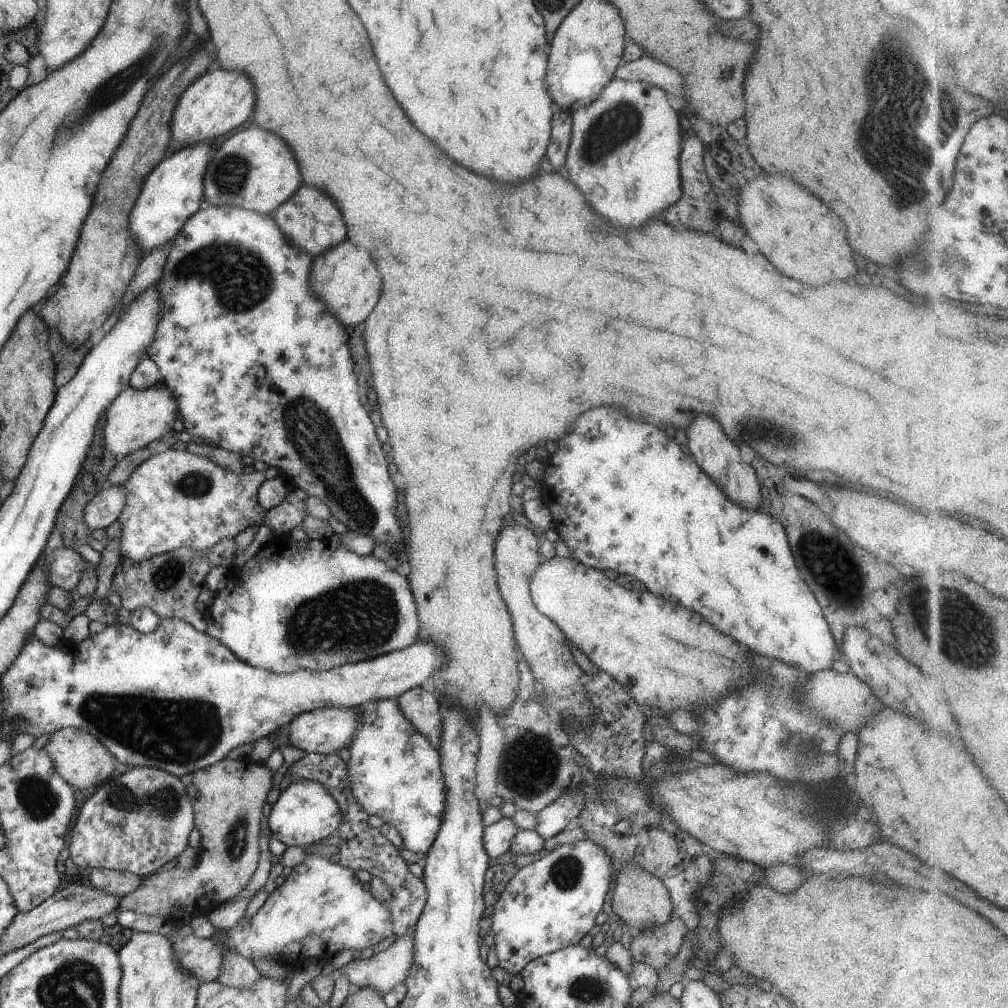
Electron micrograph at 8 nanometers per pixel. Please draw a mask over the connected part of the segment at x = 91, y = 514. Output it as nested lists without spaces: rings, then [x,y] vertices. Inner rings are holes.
[[[107,485],[86,505],[84,524],[90,531],[96,528],[106,529],[118,520],[126,504],[124,486]]]

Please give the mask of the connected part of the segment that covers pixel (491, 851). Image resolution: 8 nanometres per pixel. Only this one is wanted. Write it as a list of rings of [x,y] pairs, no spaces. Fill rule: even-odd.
[[[502,817],[498,822],[484,829],[482,844],[490,858],[500,858],[510,850],[512,838],[520,832],[520,828],[512,822],[512,818]]]

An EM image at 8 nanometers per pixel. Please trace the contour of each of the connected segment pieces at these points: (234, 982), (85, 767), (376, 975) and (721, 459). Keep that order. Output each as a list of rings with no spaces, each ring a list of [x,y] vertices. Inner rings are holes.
[[[226,950],[222,954],[222,958],[224,958],[224,962],[220,968],[218,981],[223,985],[232,988],[250,988],[260,978],[260,972],[255,963],[244,958],[242,954]]]
[[[68,727],[56,729],[50,741],[43,747],[52,758],[56,772],[75,788],[88,788],[92,784],[102,784],[110,776],[121,770],[117,758],[93,734]]]
[[[412,927],[404,936],[396,936],[396,940],[387,949],[377,950],[377,954],[370,958],[350,960],[348,964],[334,972],[334,975],[338,977],[346,974],[353,989],[374,988],[380,996],[384,996],[408,978],[408,970],[414,964],[414,931],[415,928]]]
[[[698,414],[694,422],[686,428],[686,444],[694,462],[720,486],[730,502],[736,502],[748,510],[760,508],[762,494],[757,471],[751,464],[742,461],[739,446],[736,446],[724,432],[722,424],[710,414]]]

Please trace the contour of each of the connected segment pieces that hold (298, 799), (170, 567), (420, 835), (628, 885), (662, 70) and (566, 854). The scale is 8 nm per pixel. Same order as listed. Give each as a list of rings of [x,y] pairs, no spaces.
[[[298,780],[291,782],[273,804],[269,815],[269,828],[271,834],[287,847],[307,847],[315,843],[322,843],[336,835],[338,826],[342,824],[342,810],[338,802],[332,798],[320,782],[314,780]]]
[[[226,538],[208,550],[178,548],[152,556],[148,560],[136,561],[123,558],[115,570],[112,590],[120,597],[122,607],[130,612],[148,608],[158,618],[182,619],[194,626],[196,630],[206,633],[207,622],[204,614],[196,608],[196,599],[204,588],[206,574],[215,566],[231,569],[237,554],[234,539]]]
[[[398,699],[362,703],[356,707],[356,714],[360,724],[349,746],[350,758],[346,763],[346,781],[355,801],[368,816],[376,814],[394,826],[402,836],[404,848],[414,854],[427,854],[440,832],[446,808],[439,750],[404,716]]]
[[[638,863],[628,864],[617,873],[614,892],[612,892],[613,911],[633,927],[633,932],[646,930],[647,928],[660,928],[673,918],[673,906],[671,895],[661,878],[654,876],[651,871],[643,869]]]
[[[642,56],[640,60],[634,60],[630,64],[622,64],[615,70],[614,79],[624,80],[640,80],[648,82],[652,86],[658,86],[662,90],[666,90],[668,94],[676,94],[682,96],[682,76],[672,70],[670,66],[658,64],[652,58]]]
[[[588,838],[553,848],[542,858],[515,872],[500,893],[498,902],[493,904],[494,913],[491,914],[493,942],[498,955],[497,966],[500,966],[502,971],[515,975],[539,956],[579,944],[596,925],[594,920],[606,902],[613,872],[611,856]]]

